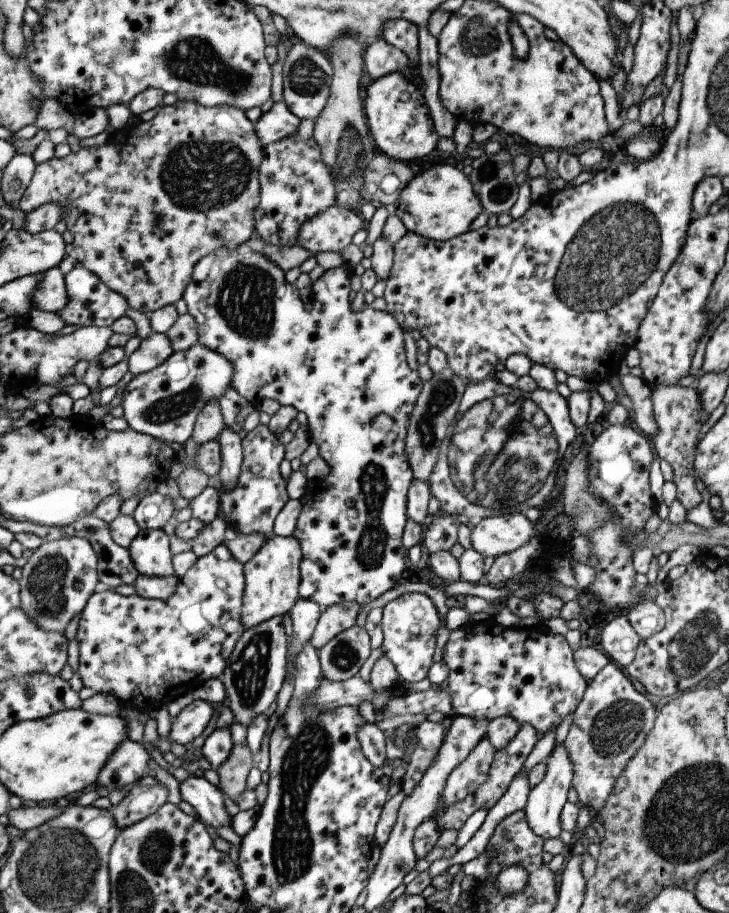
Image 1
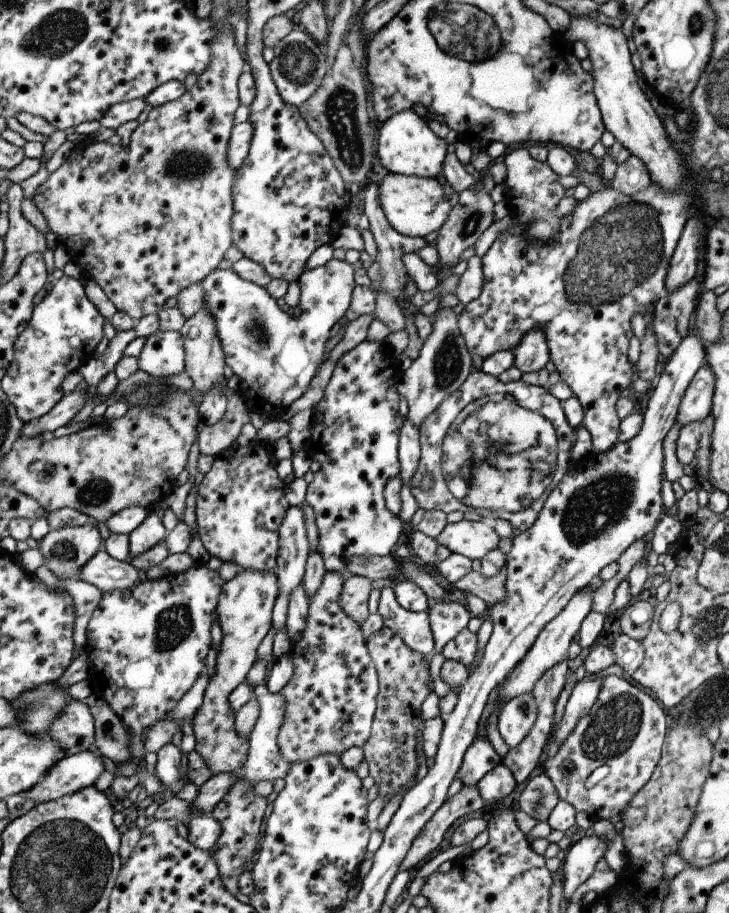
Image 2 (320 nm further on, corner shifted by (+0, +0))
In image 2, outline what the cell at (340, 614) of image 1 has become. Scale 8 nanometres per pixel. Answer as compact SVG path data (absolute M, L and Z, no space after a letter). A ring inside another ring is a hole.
M345 575L339 594L339 608L360 625L367 618L367 597L371 581L364 576Z

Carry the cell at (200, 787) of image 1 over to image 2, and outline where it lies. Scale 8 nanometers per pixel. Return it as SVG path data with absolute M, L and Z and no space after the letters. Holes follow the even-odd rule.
M169 742L161 746L155 756L155 774L159 778L161 786L169 788L172 796L175 796L176 792L188 782L186 776L183 779L179 779L179 776L177 776L179 760L181 760L180 750Z

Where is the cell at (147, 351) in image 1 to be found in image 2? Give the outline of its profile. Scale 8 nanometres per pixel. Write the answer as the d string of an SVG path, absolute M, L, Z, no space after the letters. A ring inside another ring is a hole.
M157 330L145 338L135 360L139 370L157 379L168 380L170 376L184 373L181 335L178 332Z

